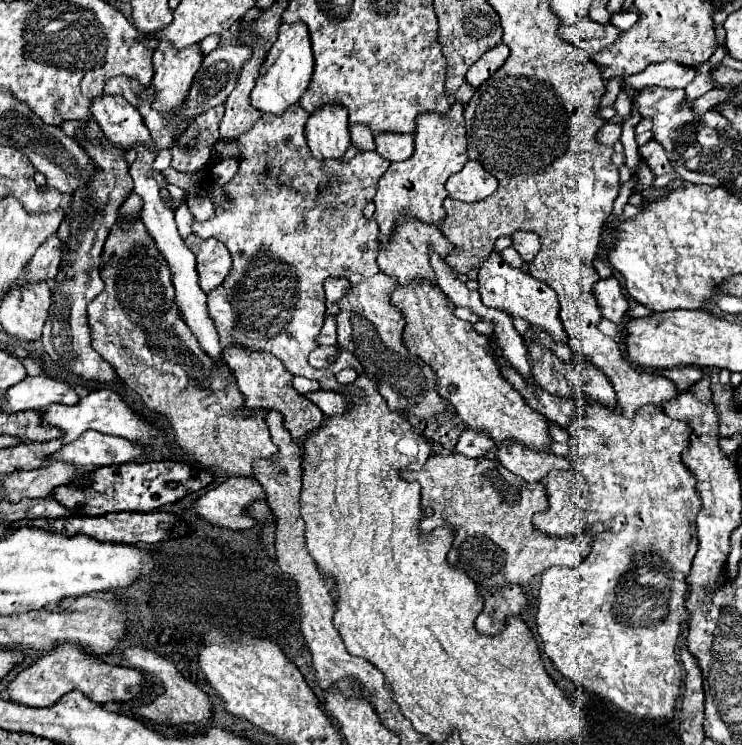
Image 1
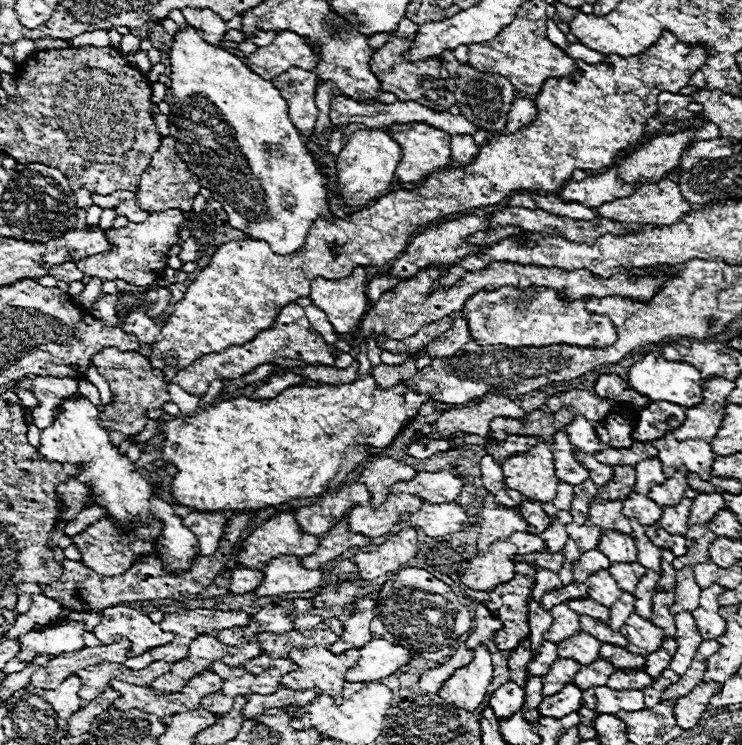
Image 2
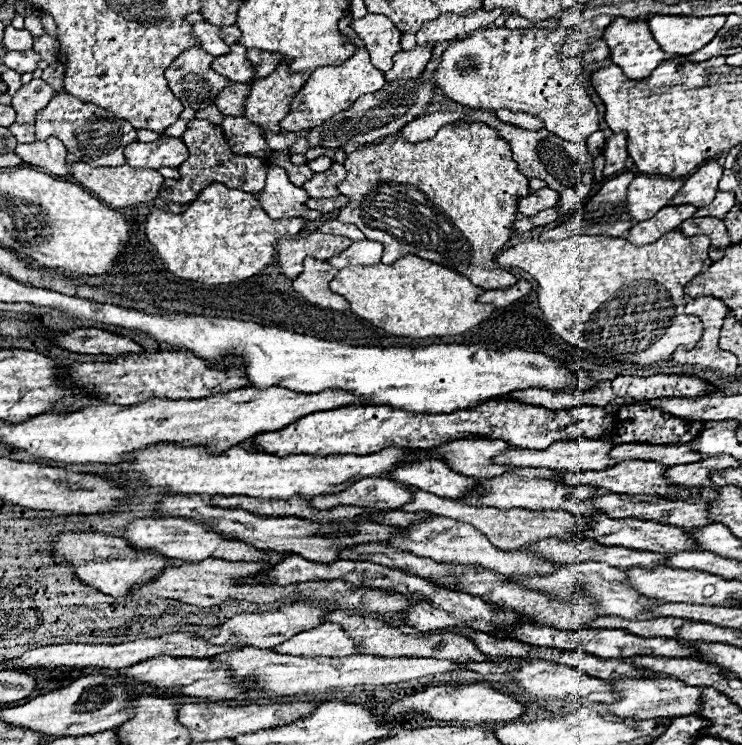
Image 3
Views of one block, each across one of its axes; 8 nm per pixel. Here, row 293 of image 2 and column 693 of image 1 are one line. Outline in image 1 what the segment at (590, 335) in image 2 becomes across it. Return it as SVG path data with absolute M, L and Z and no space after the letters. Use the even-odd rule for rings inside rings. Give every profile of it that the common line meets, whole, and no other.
M586 402L580 406L580 416L572 422L570 428L570 462L574 472L550 472L546 476L546 492L550 508L544 514L534 516L534 526L556 538L570 538L580 532L592 530L596 522L604 524L604 530L600 534L594 534L592 550L590 554L576 566L576 568L550 568L542 574L542 584L538 592L538 612L536 612L536 630L542 638L542 648L548 654L548 658L554 662L554 666L572 682L582 684L588 692L604 698L606 702L620 708L624 714L636 718L636 720L672 720L676 710L676 700L680 696L680 684L682 684L682 664L678 662L678 642L682 634L682 618L684 618L684 596L688 592L686 576L690 574L692 558L696 554L698 538L696 538L696 514L702 506L698 494L696 494L696 480L694 476L684 468L682 464L682 452L690 448L690 426L680 420L668 418L664 412L656 410L654 406L644 406L638 410L638 416L634 420L628 420L622 416L620 408L610 410L592 402Z

